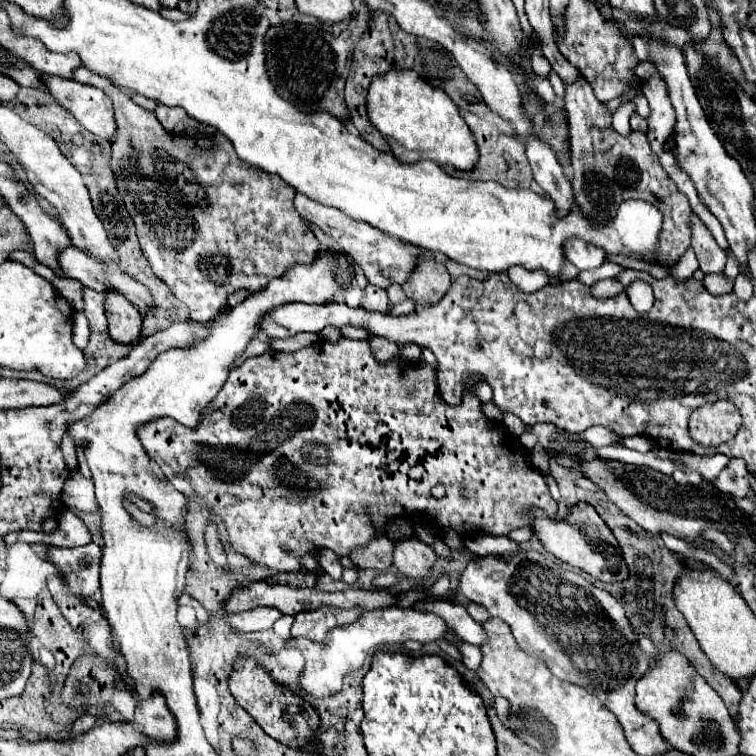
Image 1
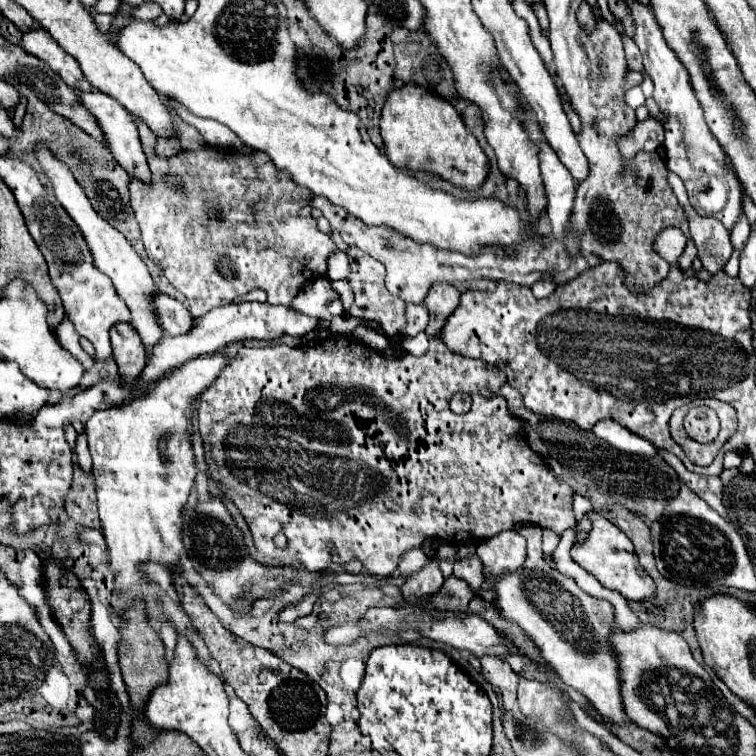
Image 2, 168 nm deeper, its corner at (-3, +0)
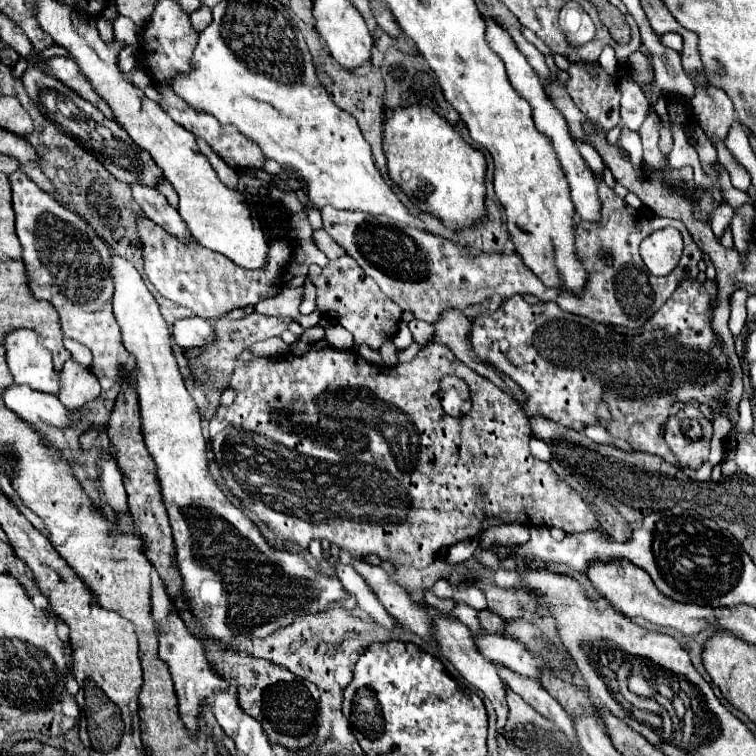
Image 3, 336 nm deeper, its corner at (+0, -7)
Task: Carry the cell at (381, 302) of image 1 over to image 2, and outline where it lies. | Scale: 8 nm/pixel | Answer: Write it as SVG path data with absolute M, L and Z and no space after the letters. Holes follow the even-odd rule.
M349 248L347 256L349 256L349 264L351 264L349 284L355 294L355 302L349 310L349 314L377 324L387 336L401 334L405 330L405 302L401 298L395 298L393 294L389 294L389 290L385 288L385 266L359 248Z

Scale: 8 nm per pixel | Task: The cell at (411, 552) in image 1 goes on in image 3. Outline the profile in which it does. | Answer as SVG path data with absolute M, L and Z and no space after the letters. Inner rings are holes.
M436 615L434 629L436 629L436 645L444 653L444 657L460 671L460 675L472 687L480 689L492 701L492 705L496 709L496 715L498 715L498 733L504 733L504 725L506 725L506 719L508 719L508 705L506 705L506 689L504 689L504 683L498 677L496 667L488 659L484 659L482 653L478 653L476 643L474 643L468 627L462 625L460 621L452 621L452 619L446 619L446 617Z

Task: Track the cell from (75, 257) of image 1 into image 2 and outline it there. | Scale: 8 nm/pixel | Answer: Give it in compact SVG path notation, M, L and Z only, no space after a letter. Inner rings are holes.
M155 294L151 298L151 304L155 306L155 316L159 326L163 328L165 334L169 336L179 336L191 328L191 314L187 308L181 306L179 300L165 296L165 294Z

